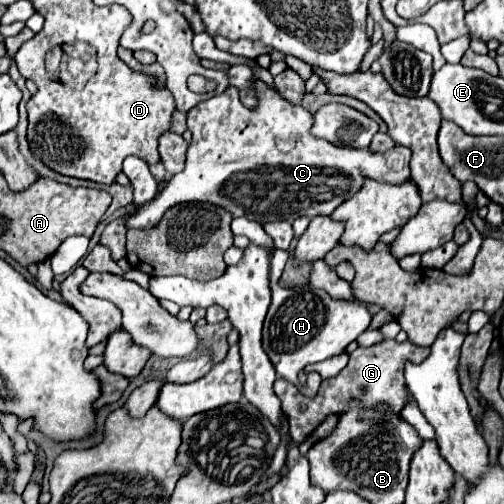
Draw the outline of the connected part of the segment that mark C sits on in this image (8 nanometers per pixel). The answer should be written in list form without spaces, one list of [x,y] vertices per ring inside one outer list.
[[[254,80],[252,88],[258,96],[256,108],[246,108],[240,102],[240,90],[230,86],[222,94],[212,96],[210,100],[204,100],[188,110],[188,130],[192,132],[192,142],[186,156],[186,168],[180,174],[174,174],[154,200],[134,206],[134,212],[126,222],[128,228],[152,228],[162,218],[164,210],[182,202],[210,202],[222,206],[234,218],[244,216],[260,224],[274,220],[292,222],[300,216],[312,218],[318,214],[332,214],[334,208],[358,192],[364,178],[394,184],[406,182],[410,178],[408,164],[412,150],[406,146],[394,146],[382,154],[374,154],[370,150],[338,148],[326,140],[310,136],[312,114],[308,110],[290,104],[262,80]]]

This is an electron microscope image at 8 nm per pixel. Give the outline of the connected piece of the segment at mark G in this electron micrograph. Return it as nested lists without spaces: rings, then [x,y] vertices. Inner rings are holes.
[[[384,340],[370,348],[358,348],[350,354],[350,362],[344,370],[340,370],[336,376],[322,382],[318,394],[314,398],[306,398],[300,394],[300,390],[278,378],[274,382],[274,392],[282,400],[282,410],[288,418],[292,418],[290,434],[296,444],[300,444],[328,414],[340,414],[346,410],[350,398],[362,400],[366,406],[378,408],[380,404],[388,404],[394,412],[400,412],[406,402],[406,386],[404,386],[404,362],[422,362],[428,354],[428,348],[416,346],[412,342],[396,342],[396,340]]]

